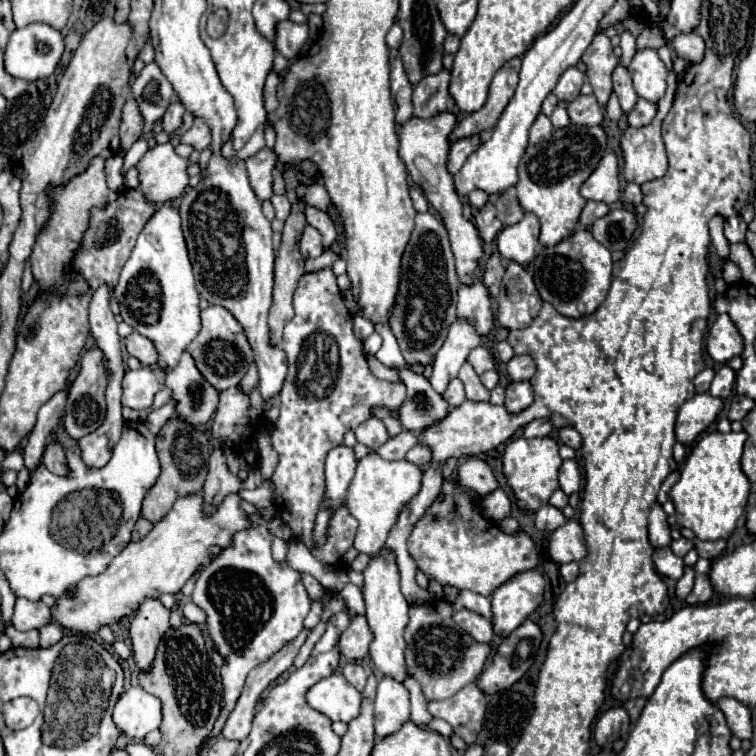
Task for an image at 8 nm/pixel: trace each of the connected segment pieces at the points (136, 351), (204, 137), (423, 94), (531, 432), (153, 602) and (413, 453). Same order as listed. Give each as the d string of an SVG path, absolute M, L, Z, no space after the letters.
M131 332L125 338L125 348L127 348L127 354L139 358L139 362L143 366L155 366L157 352L155 352L155 346L153 346L153 342L149 338L141 336L139 332Z
M195 118L193 126L185 132L185 136L181 136L183 144L193 146L195 150L205 150L209 148L209 128L201 118Z
M441 70L435 76L421 80L421 84L413 90L413 106L415 116L427 120L429 116L437 116L437 112L445 112L449 104L449 72Z
M541 418L541 420L533 420L533 422L525 424L523 426L523 436L525 438L539 438L539 436L543 438L543 436L549 436L551 430L553 430L551 422L545 420L545 418Z
M145 598L131 614L131 642L137 668L151 668L157 644L167 628L169 610L157 598Z
M417 444L417 446L413 446L413 448L407 452L405 460L413 462L413 464L417 464L417 466L425 466L425 464L431 462L431 452L429 452L425 446Z

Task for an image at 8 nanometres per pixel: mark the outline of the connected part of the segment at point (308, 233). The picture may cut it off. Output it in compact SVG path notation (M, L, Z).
M307 226L303 230L303 236L299 240L299 252L301 252L303 258L317 258L317 256L323 254L321 234L313 226Z

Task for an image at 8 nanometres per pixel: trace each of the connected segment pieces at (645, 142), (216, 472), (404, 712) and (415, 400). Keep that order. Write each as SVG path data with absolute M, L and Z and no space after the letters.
M665 45L659 48L657 52L668 69L666 93L663 100L659 102L657 116L649 126L643 126L643 128L631 128L629 126L623 134L623 138L621 138L621 148L623 148L623 156L625 156L623 176L627 178L627 182L635 182L635 184L645 184L649 180L657 180L657 178L665 176L665 172L667 172L667 156L665 156L665 146L663 146L663 140L661 140L661 122L672 107L677 90L676 84L678 84L680 76L672 69L674 56L672 49Z
M215 448L211 452L211 460L209 460L209 472L207 472L207 480L203 486L203 498L205 498L205 510L211 512L227 494L231 492L239 492L245 488L245 480L241 480L239 476L231 474L227 464L225 464L225 456L221 448Z
M383 678L377 686L375 698L375 740L397 732L401 724L409 722L409 692L401 682Z
M393 368L401 372L401 380L407 386L407 398L399 410L401 426L413 432L421 432L423 428L447 416L449 404L431 388L429 380L409 368Z

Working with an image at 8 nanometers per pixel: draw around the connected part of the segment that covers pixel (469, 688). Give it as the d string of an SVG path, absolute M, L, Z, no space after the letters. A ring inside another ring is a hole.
M467 684L449 700L429 702L429 712L435 718L443 718L453 726L453 732L465 740L465 744L473 744L477 734L483 728L487 700L483 692L473 684Z

